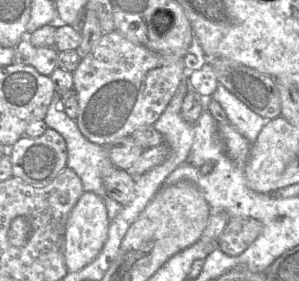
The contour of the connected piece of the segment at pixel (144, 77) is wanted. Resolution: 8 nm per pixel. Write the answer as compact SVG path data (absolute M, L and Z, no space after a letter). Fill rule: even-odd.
M116 31L103 34L72 74L73 89L76 90L78 99L78 116L75 119L77 126L85 138L101 146L130 136L142 126L153 125L169 104L180 83L187 80L183 57L150 50L131 42Z

